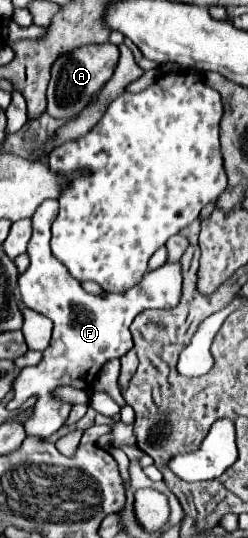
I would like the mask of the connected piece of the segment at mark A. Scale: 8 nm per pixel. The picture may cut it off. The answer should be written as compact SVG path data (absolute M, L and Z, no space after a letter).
M113 43L87 45L67 55L61 55L51 69L51 81L47 89L47 113L55 119L67 119L79 115L89 105L91 97L111 79L117 61L119 61L119 49Z

